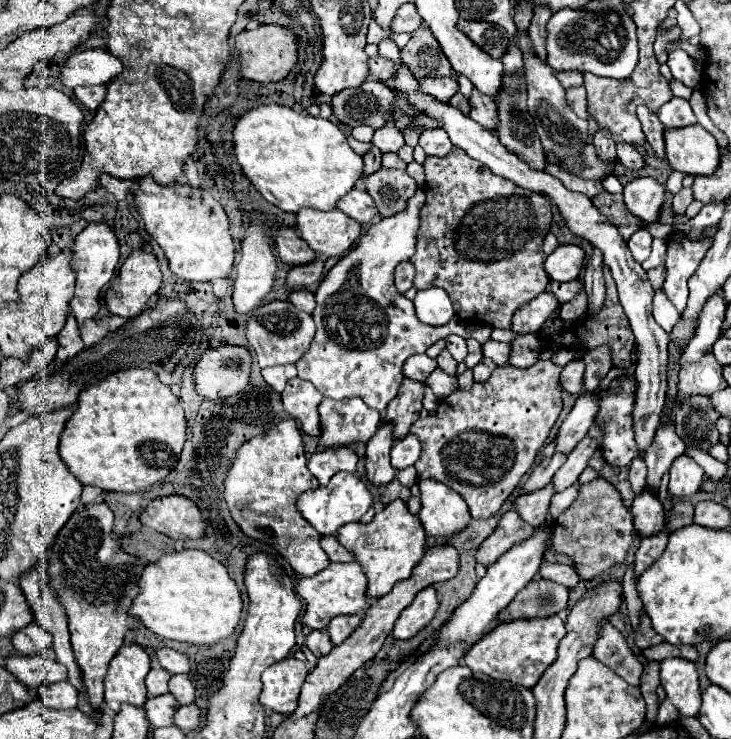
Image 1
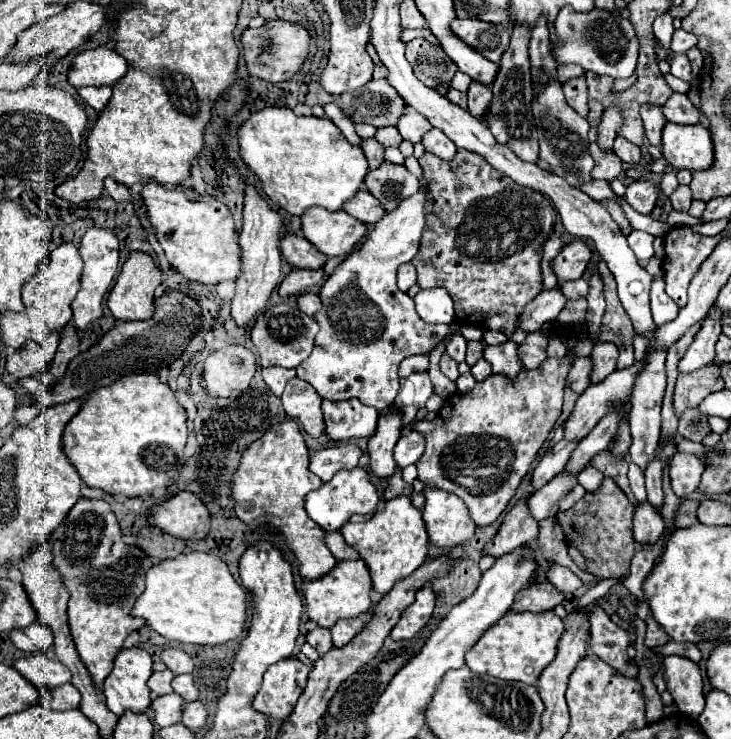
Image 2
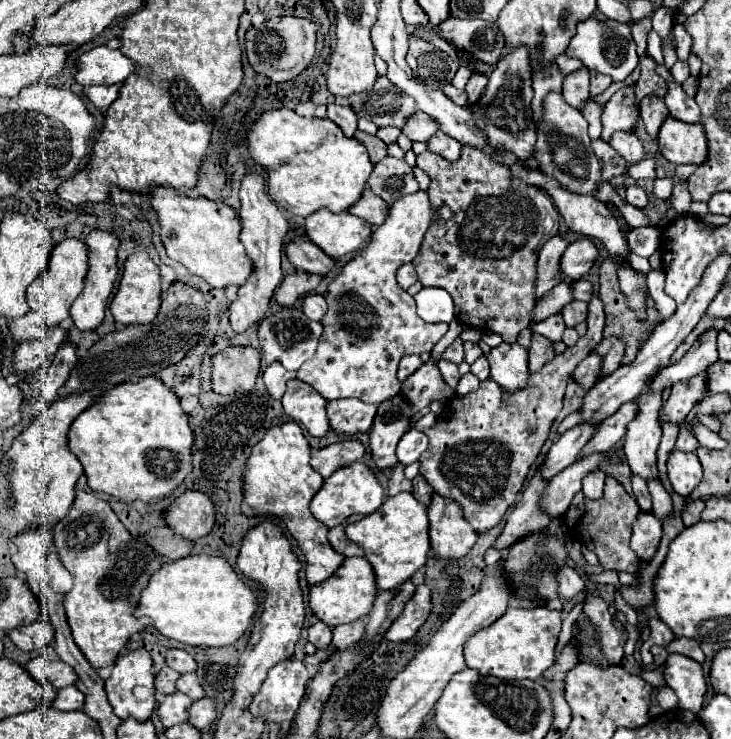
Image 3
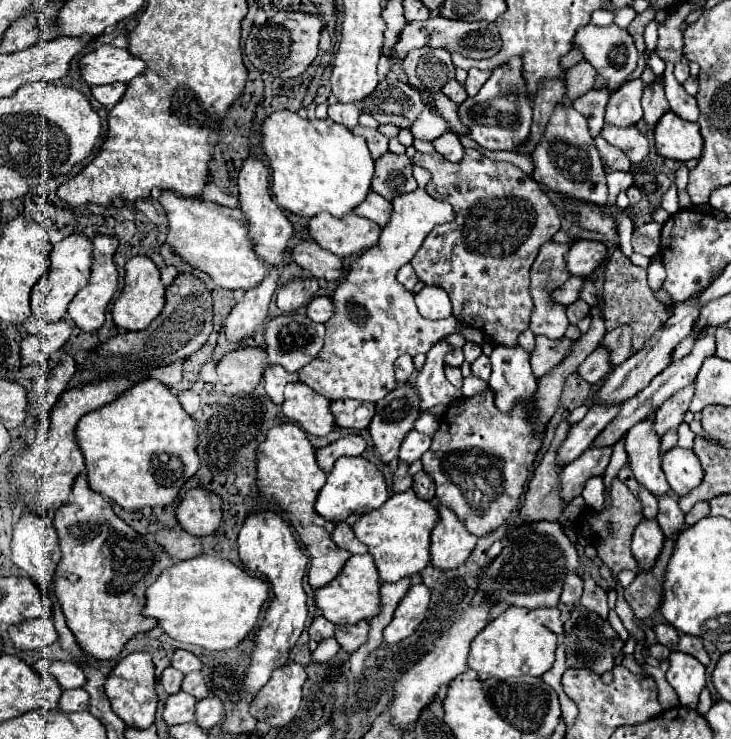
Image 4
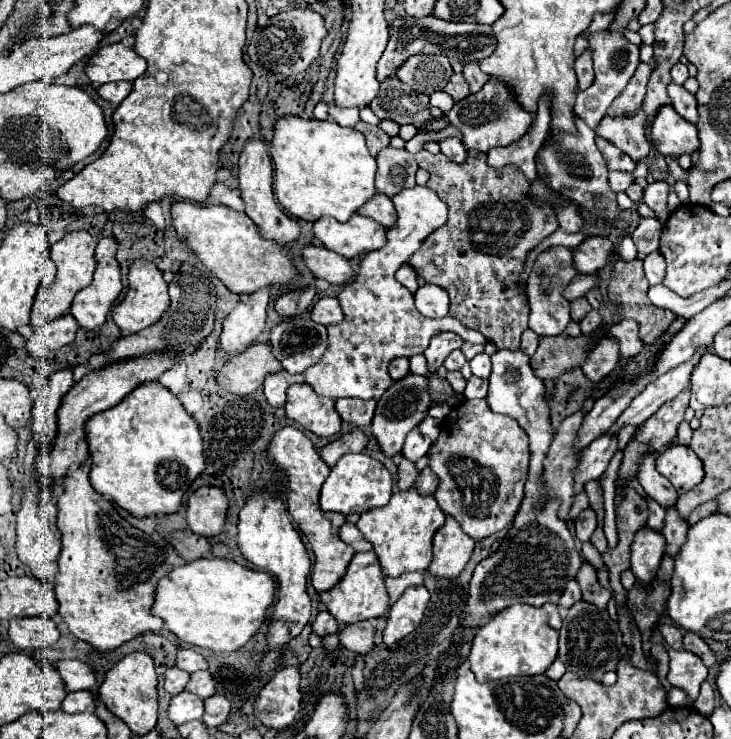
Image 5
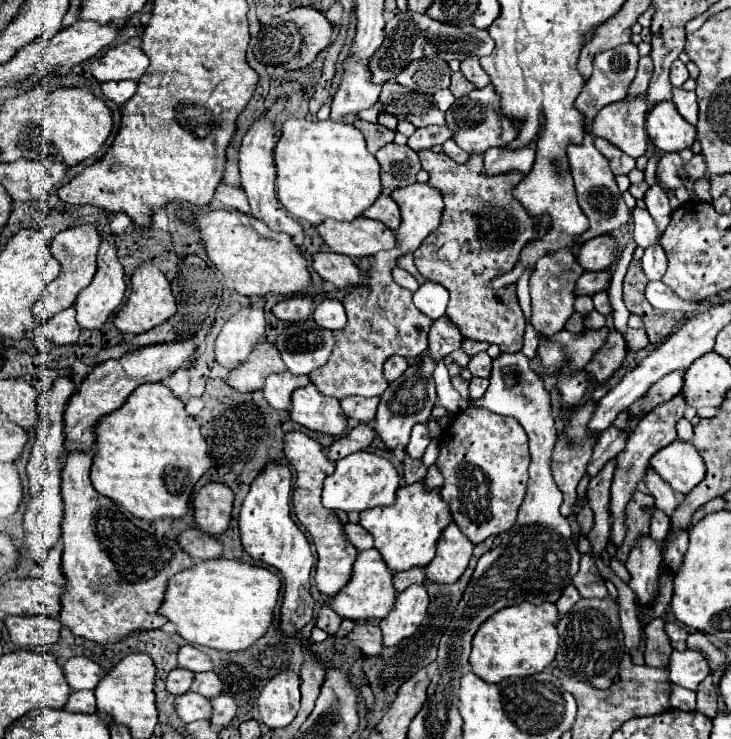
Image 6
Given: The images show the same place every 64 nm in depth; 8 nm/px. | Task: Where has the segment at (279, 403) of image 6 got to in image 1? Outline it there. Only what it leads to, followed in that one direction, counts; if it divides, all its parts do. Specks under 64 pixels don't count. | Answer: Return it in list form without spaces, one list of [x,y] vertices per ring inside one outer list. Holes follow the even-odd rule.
[[[294,364],[270,366],[270,368],[264,368],[264,370],[262,370],[262,376],[264,376],[264,380],[266,380],[276,392],[282,392],[284,386],[286,386],[286,382],[296,376],[296,366],[294,366]]]

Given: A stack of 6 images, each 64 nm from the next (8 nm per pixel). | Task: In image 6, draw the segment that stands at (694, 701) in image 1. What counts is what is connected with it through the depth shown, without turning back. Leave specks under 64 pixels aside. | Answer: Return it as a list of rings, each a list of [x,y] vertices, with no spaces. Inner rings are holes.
[[[674,650],[670,656],[670,682],[696,692],[698,684],[710,674],[706,658],[696,650]]]

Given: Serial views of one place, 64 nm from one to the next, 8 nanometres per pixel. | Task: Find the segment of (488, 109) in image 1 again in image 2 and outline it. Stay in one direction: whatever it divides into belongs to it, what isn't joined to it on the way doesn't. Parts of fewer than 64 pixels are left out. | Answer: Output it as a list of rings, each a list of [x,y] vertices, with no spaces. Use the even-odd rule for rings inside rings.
[[[472,82],[468,90],[468,112],[476,118],[484,116],[484,108],[488,108],[488,100],[492,100],[492,92],[484,84]]]

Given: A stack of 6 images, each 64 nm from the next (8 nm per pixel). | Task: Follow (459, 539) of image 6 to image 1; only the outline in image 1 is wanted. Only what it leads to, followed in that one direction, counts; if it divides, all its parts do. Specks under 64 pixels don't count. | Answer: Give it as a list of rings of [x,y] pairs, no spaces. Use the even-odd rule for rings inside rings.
[[[418,480],[422,508],[418,518],[426,534],[438,534],[450,538],[454,532],[460,532],[472,520],[464,498],[458,492],[452,492],[446,484],[438,480]]]

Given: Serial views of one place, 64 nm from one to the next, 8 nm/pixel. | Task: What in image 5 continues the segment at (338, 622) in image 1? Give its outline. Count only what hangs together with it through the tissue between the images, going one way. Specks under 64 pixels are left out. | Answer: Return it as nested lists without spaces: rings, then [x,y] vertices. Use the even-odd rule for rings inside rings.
[[[372,622],[348,624],[340,630],[338,638],[346,650],[352,650],[358,654],[368,654],[374,648],[374,626],[372,626]]]

